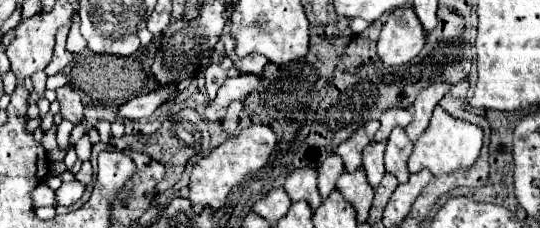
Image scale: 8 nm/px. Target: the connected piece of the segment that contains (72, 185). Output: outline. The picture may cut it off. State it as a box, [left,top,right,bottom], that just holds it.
[56,180,86,206]

